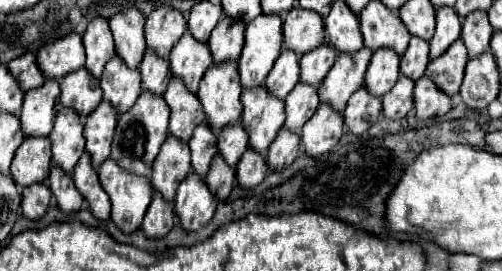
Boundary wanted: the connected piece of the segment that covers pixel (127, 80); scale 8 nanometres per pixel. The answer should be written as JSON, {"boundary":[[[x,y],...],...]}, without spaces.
{"boundary":[[[117,55],[107,63],[101,77],[103,99],[113,105],[121,115],[131,109],[141,95],[141,75],[137,69],[129,69]]]}

